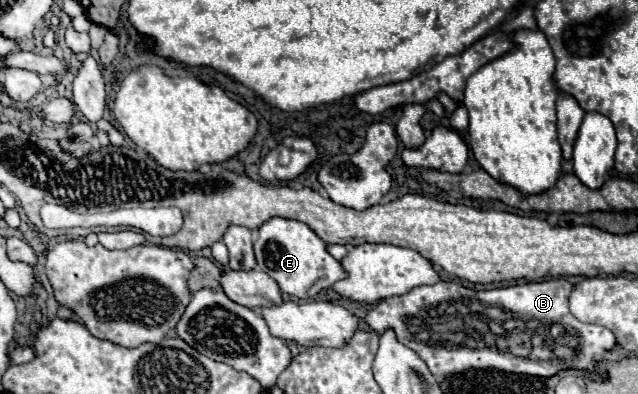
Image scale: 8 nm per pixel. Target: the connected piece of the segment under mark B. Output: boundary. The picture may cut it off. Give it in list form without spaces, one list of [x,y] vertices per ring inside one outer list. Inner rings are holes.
[[[564,278],[478,290],[478,292],[458,282],[438,282],[432,286],[418,286],[402,296],[380,300],[372,310],[368,310],[364,322],[378,336],[382,336],[386,330],[394,330],[398,342],[414,350],[428,364],[430,372],[440,378],[462,374],[472,368],[474,370],[494,368],[500,372],[540,376],[540,378],[552,378],[562,370],[596,372],[598,362],[602,362],[602,352],[610,352],[616,344],[616,338],[608,328],[598,324],[584,324],[572,316],[572,312],[568,310],[568,298],[572,290],[574,284],[570,284]],[[512,348],[542,348],[546,350],[546,354],[544,358],[526,358],[512,354]]]

